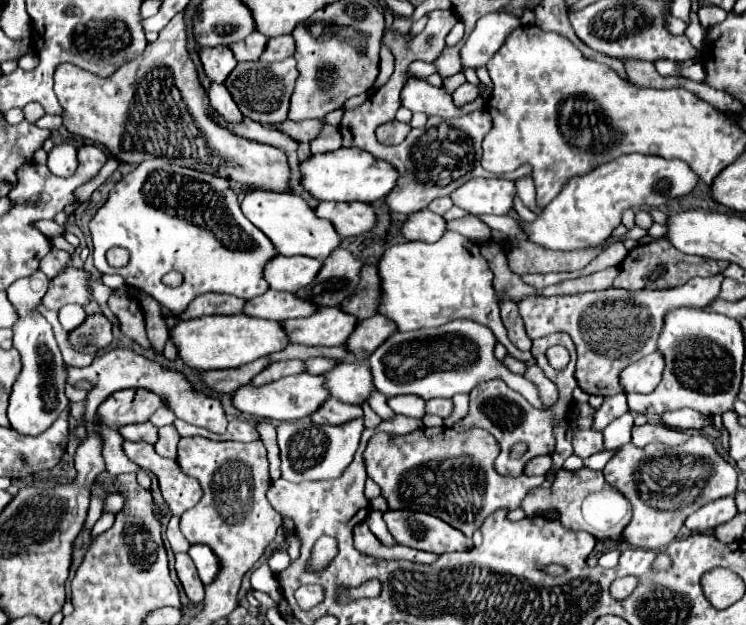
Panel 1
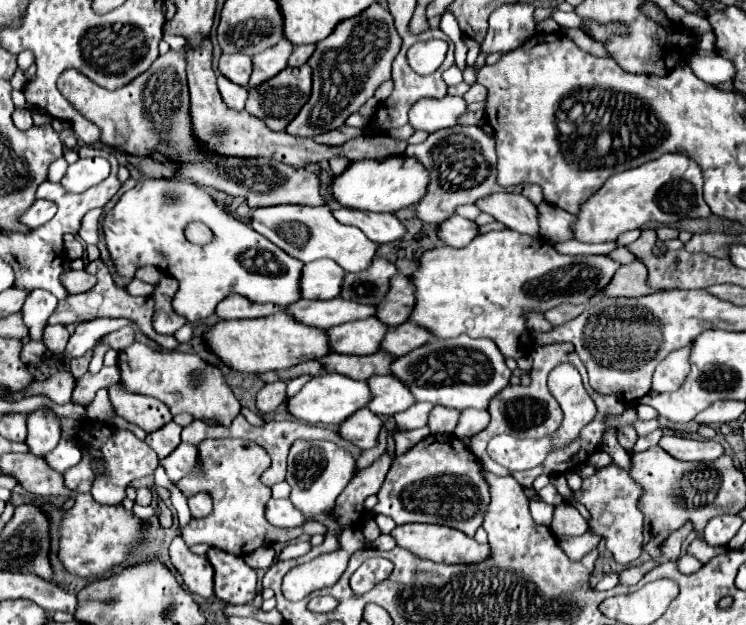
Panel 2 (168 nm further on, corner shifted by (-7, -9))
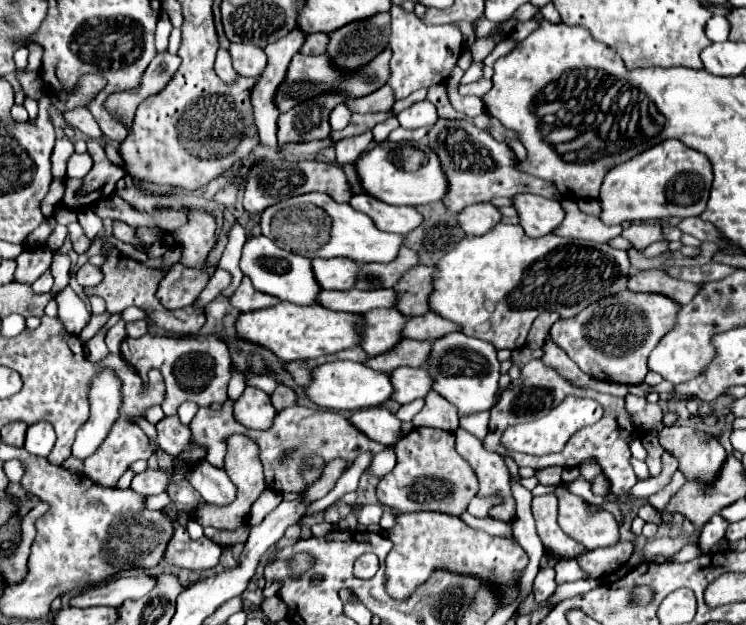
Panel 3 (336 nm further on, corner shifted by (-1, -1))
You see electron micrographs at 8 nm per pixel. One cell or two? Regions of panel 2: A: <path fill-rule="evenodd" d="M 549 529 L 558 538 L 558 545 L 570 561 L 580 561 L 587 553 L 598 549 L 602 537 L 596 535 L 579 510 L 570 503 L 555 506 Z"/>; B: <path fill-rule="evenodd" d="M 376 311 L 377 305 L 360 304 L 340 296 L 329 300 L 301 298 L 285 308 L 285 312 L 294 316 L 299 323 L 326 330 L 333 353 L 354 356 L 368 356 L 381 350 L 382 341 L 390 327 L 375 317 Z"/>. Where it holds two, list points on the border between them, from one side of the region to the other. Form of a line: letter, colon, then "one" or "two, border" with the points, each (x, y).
A: two, border (588, 526), (579, 535), (560, 536), (558, 538)
B: two, border (374, 317), (363, 317), (345, 321), (333, 325), (326, 330)

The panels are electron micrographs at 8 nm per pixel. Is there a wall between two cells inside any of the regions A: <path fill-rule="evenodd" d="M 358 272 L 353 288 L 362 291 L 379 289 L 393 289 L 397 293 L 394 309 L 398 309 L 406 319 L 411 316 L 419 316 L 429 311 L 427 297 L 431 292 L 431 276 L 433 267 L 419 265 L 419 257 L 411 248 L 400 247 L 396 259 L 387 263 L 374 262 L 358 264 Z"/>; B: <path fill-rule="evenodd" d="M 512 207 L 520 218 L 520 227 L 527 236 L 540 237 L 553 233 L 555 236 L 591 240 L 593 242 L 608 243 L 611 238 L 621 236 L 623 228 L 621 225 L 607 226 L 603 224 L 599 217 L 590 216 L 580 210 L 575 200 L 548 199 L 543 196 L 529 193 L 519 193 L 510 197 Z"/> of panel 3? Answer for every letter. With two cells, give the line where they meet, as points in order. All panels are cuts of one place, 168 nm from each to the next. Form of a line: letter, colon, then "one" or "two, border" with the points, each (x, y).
A: two, border (418, 265), (412, 265), (408, 268), (399, 277), (393, 288)
B: two, border (559, 199), (558, 203), (562, 210), (562, 219), (553, 232)

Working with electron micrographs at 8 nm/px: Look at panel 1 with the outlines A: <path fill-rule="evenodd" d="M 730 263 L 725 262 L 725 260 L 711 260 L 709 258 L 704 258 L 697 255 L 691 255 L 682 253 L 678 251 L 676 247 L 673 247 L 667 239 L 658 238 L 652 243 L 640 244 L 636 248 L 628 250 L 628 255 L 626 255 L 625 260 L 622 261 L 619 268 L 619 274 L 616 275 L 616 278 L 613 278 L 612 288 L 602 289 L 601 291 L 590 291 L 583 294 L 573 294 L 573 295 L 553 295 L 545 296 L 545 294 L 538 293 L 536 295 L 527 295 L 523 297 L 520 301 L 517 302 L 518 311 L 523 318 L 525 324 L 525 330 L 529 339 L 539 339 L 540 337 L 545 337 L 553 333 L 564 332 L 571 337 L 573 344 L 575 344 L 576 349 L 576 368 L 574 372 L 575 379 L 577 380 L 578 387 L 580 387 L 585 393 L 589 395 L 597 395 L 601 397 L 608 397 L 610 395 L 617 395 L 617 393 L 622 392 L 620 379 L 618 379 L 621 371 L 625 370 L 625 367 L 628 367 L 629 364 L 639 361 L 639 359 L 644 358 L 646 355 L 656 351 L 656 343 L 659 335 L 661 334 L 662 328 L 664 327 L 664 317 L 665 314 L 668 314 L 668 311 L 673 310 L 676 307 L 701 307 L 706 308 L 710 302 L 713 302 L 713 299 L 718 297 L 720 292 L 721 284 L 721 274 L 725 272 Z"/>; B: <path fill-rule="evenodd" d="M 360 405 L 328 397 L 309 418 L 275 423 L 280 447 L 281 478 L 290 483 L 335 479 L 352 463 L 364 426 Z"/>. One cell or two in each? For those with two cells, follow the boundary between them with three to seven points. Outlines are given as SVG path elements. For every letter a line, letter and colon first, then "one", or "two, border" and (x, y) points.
A: two, border (720, 275), (695, 276), (687, 282), (672, 288), (641, 290), (612, 288)
B: two, border (362, 417), (351, 418), (348, 421), (335, 425), (312, 423), (308, 420), (309, 418)

